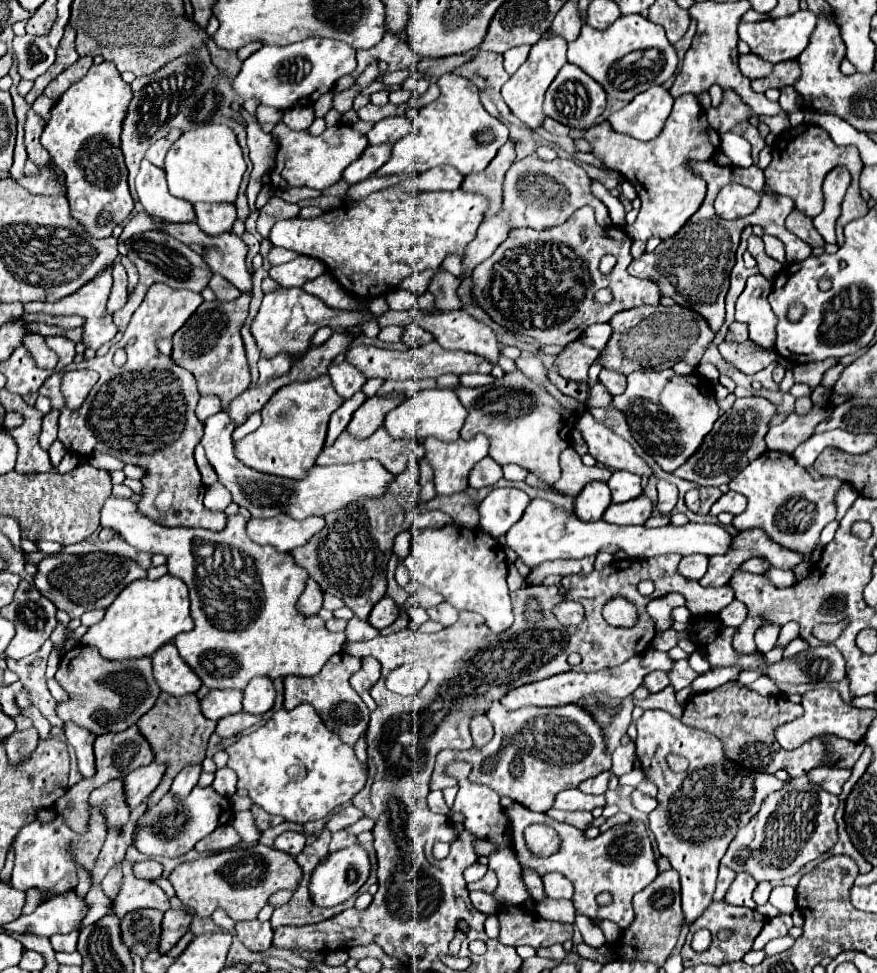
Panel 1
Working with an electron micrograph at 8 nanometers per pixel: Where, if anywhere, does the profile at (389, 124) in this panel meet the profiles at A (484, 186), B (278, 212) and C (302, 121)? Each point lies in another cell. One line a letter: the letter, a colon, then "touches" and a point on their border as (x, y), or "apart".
A: apart
B: apart
C: apart

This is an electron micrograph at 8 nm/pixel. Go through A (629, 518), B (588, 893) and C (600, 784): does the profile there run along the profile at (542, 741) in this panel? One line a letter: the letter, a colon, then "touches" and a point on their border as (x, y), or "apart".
A: apart
B: touches (528, 807)
C: touches (593, 777)

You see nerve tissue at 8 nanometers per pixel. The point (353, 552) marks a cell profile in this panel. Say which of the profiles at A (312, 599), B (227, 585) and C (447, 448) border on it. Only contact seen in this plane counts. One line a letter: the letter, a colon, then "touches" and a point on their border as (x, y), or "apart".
A: touches (317, 583)
B: touches (299, 564)
C: touches (450, 495)

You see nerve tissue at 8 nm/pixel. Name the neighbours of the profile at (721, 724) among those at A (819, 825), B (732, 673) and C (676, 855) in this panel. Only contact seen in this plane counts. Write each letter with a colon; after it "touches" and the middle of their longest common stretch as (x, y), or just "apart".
A: touches (798, 775)
B: touches (720, 685)
C: touches (724, 749)

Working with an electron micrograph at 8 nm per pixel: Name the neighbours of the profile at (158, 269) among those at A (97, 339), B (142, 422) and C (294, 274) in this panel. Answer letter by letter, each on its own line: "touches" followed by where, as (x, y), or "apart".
A: touches (114, 323)
B: touches (147, 292)
C: apart

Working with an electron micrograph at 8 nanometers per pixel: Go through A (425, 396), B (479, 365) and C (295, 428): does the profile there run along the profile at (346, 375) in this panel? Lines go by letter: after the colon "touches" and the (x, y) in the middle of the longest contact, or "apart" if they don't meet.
A: apart
B: touches (356, 368)
C: touches (335, 389)

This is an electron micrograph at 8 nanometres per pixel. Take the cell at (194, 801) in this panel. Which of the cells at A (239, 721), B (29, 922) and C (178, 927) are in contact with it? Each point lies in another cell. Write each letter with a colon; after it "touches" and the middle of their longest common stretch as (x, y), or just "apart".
A: apart
B: apart
C: apart

